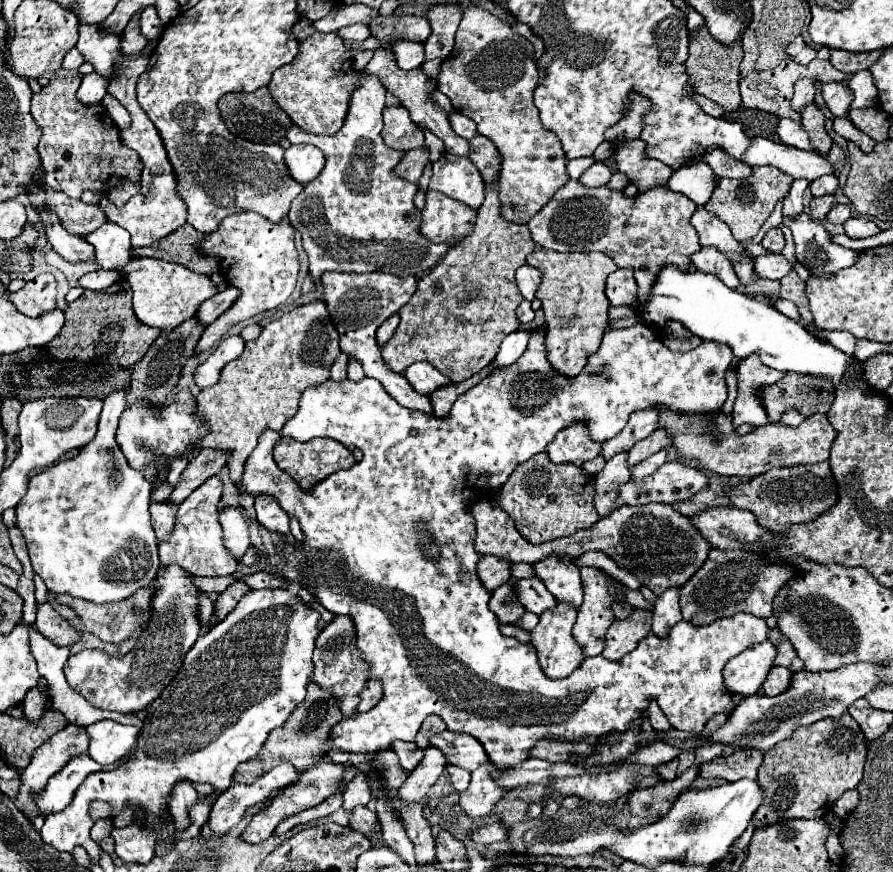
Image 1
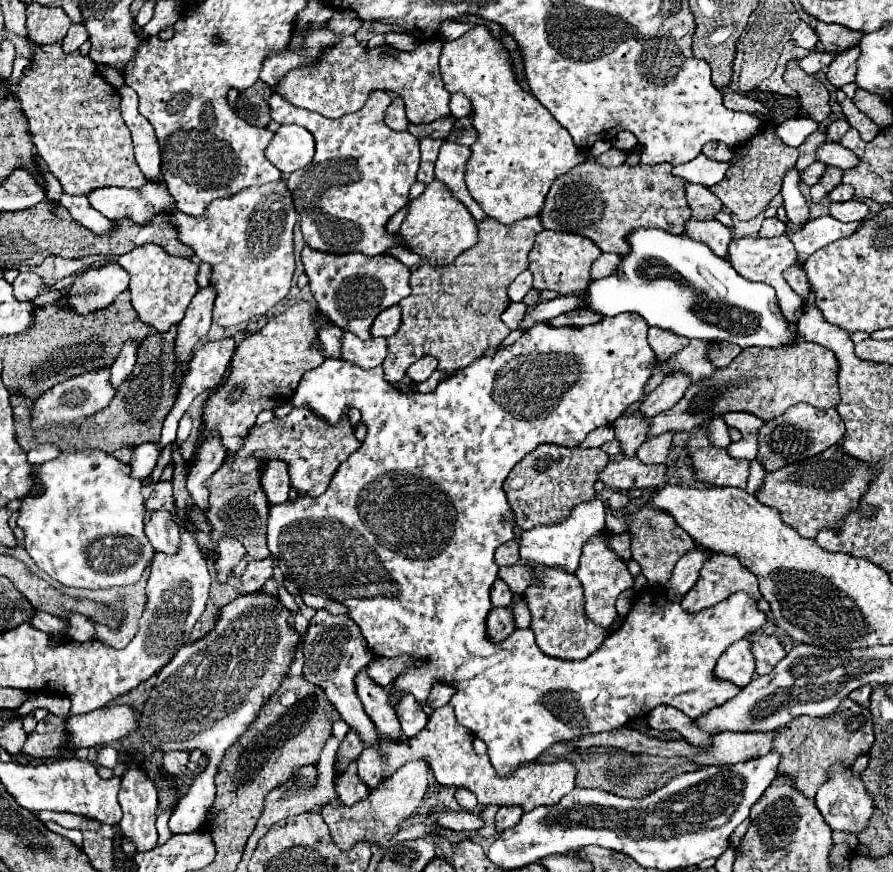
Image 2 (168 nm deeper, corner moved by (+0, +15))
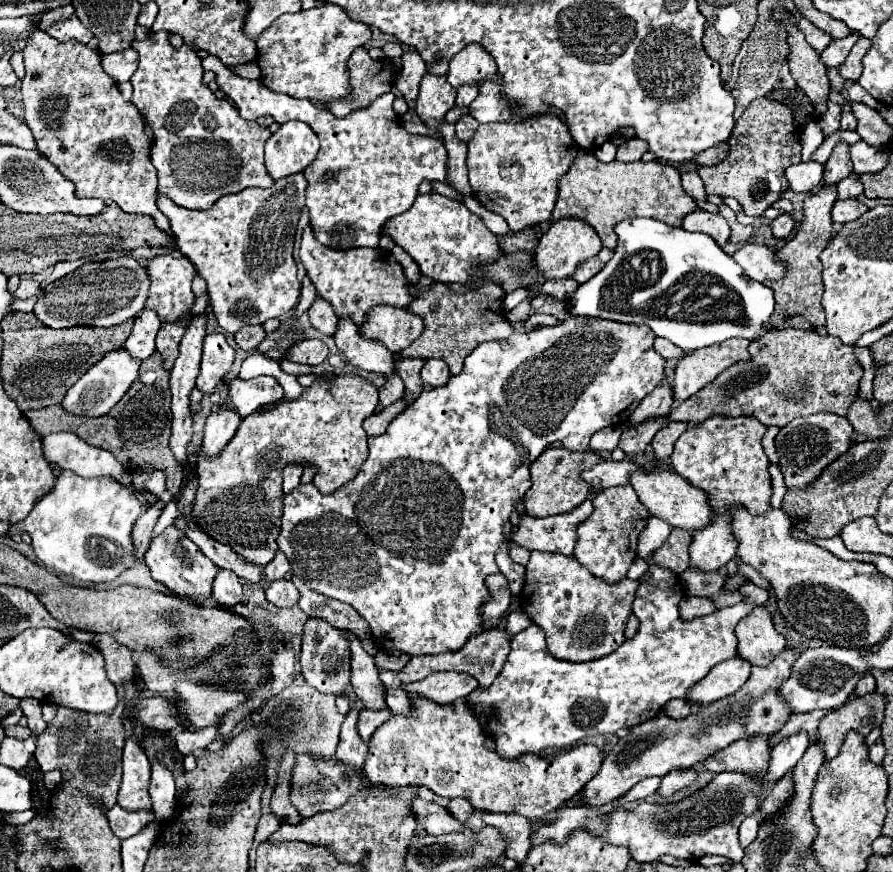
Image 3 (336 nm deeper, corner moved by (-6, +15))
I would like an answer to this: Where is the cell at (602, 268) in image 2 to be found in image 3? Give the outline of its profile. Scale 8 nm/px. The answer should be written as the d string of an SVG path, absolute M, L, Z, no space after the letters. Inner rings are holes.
M602 248L596 256L584 260L582 264L578 264L578 268L574 270L572 278L578 282L578 284L584 284L588 282L596 272L600 272L600 268L604 268L604 264L612 258L612 252L608 248Z

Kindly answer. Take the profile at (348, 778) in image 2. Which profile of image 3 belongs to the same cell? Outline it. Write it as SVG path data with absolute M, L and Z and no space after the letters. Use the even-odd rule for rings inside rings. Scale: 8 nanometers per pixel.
M352 698L352 706L346 714L346 720L342 724L342 732L340 732L340 742L338 742L338 750L336 750L336 758L342 762L348 762L352 766L356 766L356 770L362 772L364 760L366 760L366 740L360 738L356 724L358 724L358 714L364 708L364 704L360 702L360 698Z

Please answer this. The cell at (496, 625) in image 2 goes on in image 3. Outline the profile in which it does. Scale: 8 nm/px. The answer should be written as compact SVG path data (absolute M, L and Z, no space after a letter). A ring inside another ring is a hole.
M492 628L492 630L484 630L478 636L472 636L468 640L468 644L464 644L456 652L446 652L446 654L436 654L436 656L412 656L412 660L398 672L398 678L402 682L416 682L434 672L456 670L456 672L468 672L470 676L474 676L478 680L480 688L488 688L494 682L494 678L500 674L500 670L508 658L508 652L510 652L510 640L506 636L506 630Z

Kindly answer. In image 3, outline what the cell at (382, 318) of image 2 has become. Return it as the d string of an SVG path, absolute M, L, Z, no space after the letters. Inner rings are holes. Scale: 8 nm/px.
M376 306L372 308L360 326L360 334L366 340L382 342L394 356L408 348L424 332L424 320L412 314L408 308Z

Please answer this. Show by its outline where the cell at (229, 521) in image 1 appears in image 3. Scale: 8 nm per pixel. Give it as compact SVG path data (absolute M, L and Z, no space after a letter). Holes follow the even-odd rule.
M220 570L216 576L216 584L212 590L212 600L222 610L232 610L234 606L244 602L244 590L238 580L238 576L232 576L232 572Z

